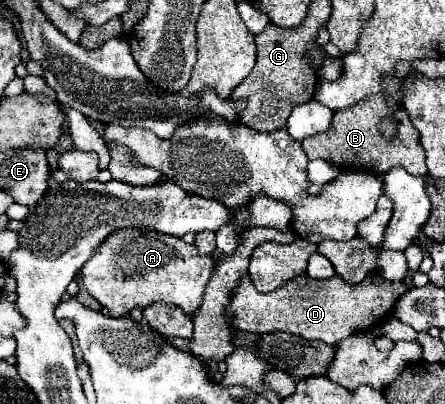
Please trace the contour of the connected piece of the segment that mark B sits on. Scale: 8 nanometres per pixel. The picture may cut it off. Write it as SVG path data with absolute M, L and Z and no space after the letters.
M375 94L371 98L365 98L363 102L357 102L355 106L335 110L333 112L333 122L331 128L325 130L323 134L313 134L311 138L305 138L301 144L309 156L309 160L323 158L339 168L351 168L351 170L371 170L371 172L387 172L393 166L403 166L407 172L413 176L425 176L427 166L425 166L425 150L419 140L419 130L409 120L409 114L401 110L401 128L399 134L393 140L385 140L379 134L379 120L389 114L389 106L385 104L385 96Z

